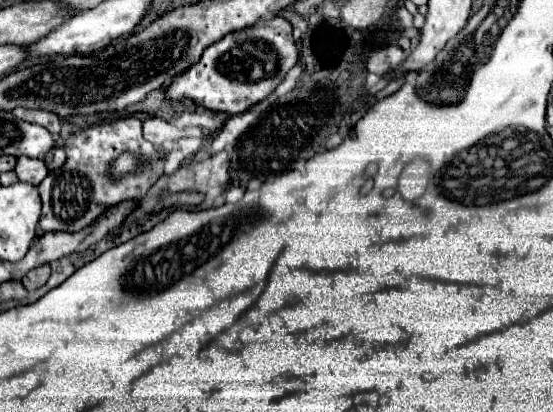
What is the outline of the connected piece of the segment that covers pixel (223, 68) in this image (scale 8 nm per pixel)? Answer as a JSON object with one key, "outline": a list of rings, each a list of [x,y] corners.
{"outline":[[[284,17],[260,19],[250,27],[234,31],[204,49],[198,63],[190,65],[180,75],[172,77],[168,87],[162,87],[166,101],[190,99],[210,111],[238,115],[266,99],[284,75],[296,65],[298,47],[292,37],[292,25]]]}

